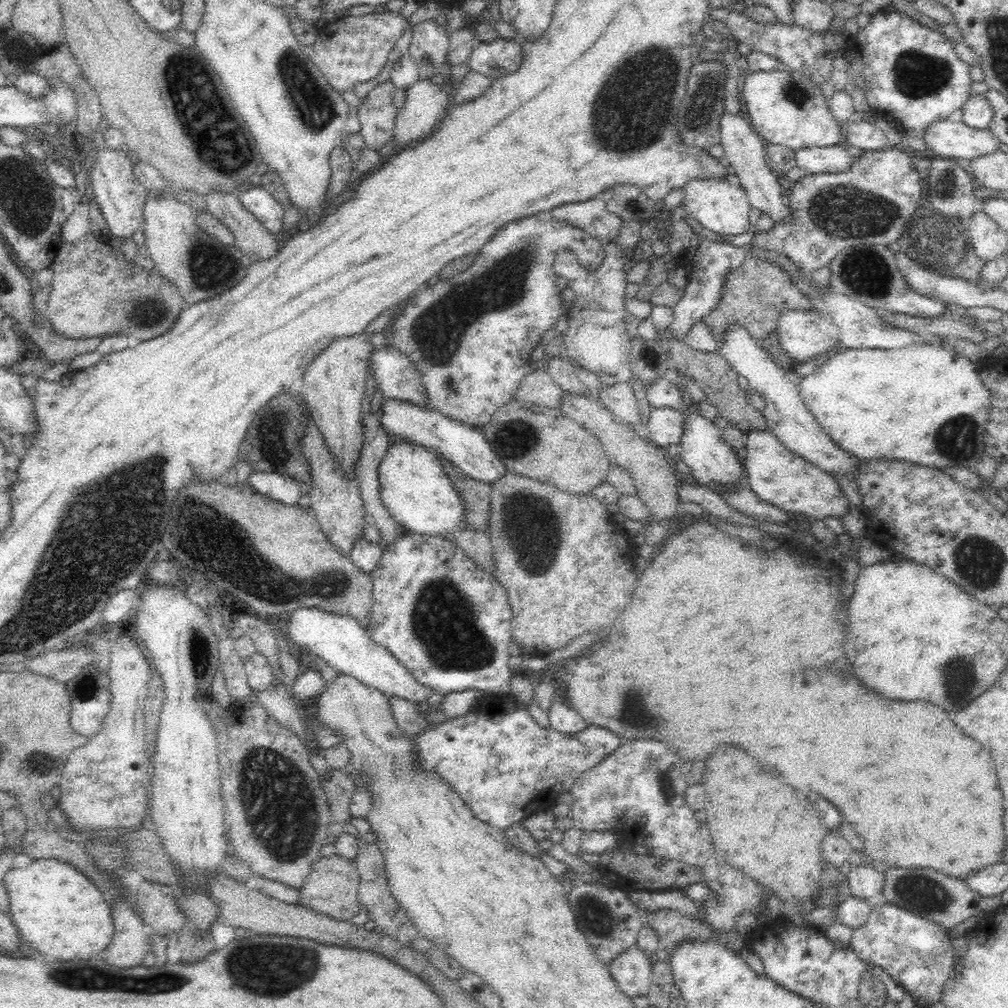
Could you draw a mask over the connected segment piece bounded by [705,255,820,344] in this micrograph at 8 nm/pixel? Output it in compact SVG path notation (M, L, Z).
M748 255L744 264L725 276L722 298L713 313L705 320L712 335L720 342L727 332L726 326L734 322L741 324L754 337L754 341L764 341L768 334L776 331L776 322L782 310L808 310L820 307L817 302L807 297L801 286L794 285L786 271L755 255Z

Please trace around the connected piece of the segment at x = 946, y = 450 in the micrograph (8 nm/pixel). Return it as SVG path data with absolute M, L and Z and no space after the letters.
M939 344L937 345L911 345L904 346L900 349L891 350L868 350L868 348L856 348L856 350L846 350L842 354L842 350L832 352L822 366L818 366L814 370L814 374L806 376L799 384L799 393L802 401L808 407L808 411L812 413L822 430L840 447L846 450L848 454L859 460L870 460L876 458L878 460L906 460L914 464L922 466L929 466L934 469L944 469L946 466L959 466L968 469L974 469L981 461L985 452L985 426L989 420L990 410L992 410L992 397L990 391L986 388L982 379L980 379L980 372L978 370L979 364L970 362L965 356L955 350L946 350Z

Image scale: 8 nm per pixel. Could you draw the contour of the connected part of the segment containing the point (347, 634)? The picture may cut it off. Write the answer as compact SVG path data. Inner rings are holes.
M300 608L284 616L288 616L286 637L289 637L295 646L297 645L301 649L307 650L312 656L318 656L326 661L338 674L350 675L365 685L377 688L386 696L405 698L419 705L421 708L423 704L426 703L426 699L433 693L430 687L418 683L418 681L412 677L412 673L410 673L404 665L401 665L400 662L390 654L388 649L383 646L378 646L378 644L370 639L365 627L352 616L332 614L318 608Z

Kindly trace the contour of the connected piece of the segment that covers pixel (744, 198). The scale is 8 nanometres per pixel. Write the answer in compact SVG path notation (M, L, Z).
M724 177L714 178L692 178L683 187L682 204L690 218L706 227L708 231L713 230L723 235L744 234L753 231L750 226L749 212L752 209L748 195L740 186L732 186Z

